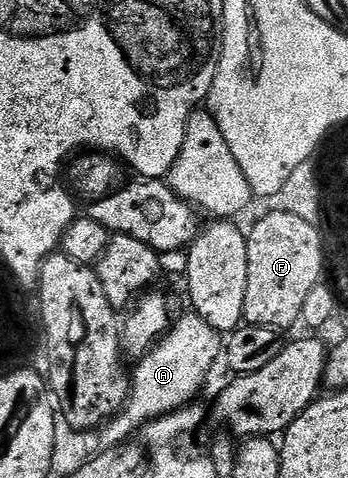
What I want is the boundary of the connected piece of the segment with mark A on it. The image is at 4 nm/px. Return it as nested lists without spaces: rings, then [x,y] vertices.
[[[187,312],[178,321],[176,319],[148,354],[138,359],[138,365],[131,374],[129,401],[113,419],[98,429],[98,447],[103,450],[118,448],[132,437],[129,435],[136,428],[138,431],[150,420],[177,412],[192,403],[213,366],[217,360],[220,361],[223,351],[222,333],[217,332],[203,317]]]

